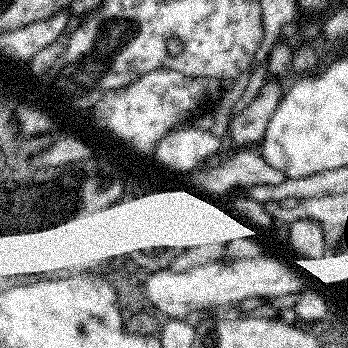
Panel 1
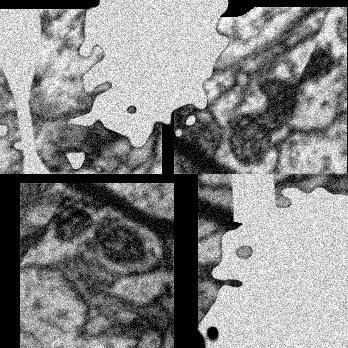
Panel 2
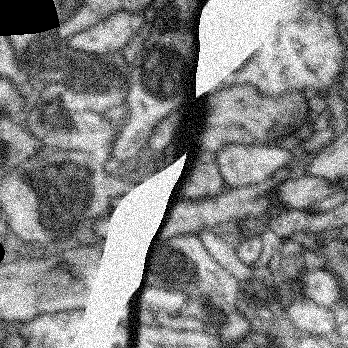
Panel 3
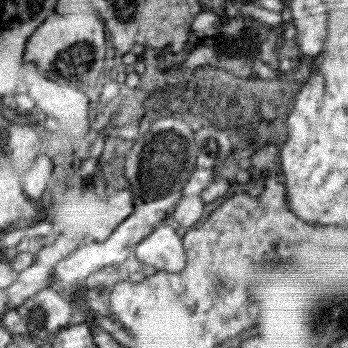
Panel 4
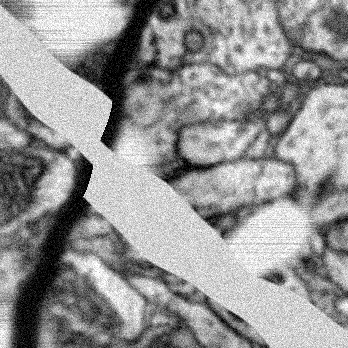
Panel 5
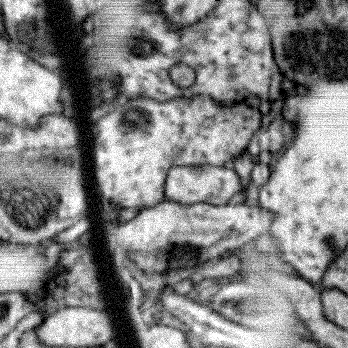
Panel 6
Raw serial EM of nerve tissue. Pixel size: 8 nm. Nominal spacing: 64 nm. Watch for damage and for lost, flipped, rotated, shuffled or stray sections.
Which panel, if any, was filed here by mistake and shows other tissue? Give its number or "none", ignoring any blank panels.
4

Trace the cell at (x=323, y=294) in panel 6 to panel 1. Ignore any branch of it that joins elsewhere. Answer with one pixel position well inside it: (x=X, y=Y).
(x=307, y=244)

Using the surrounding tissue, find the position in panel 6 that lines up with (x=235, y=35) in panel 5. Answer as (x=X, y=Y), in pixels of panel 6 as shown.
(x=229, y=66)

